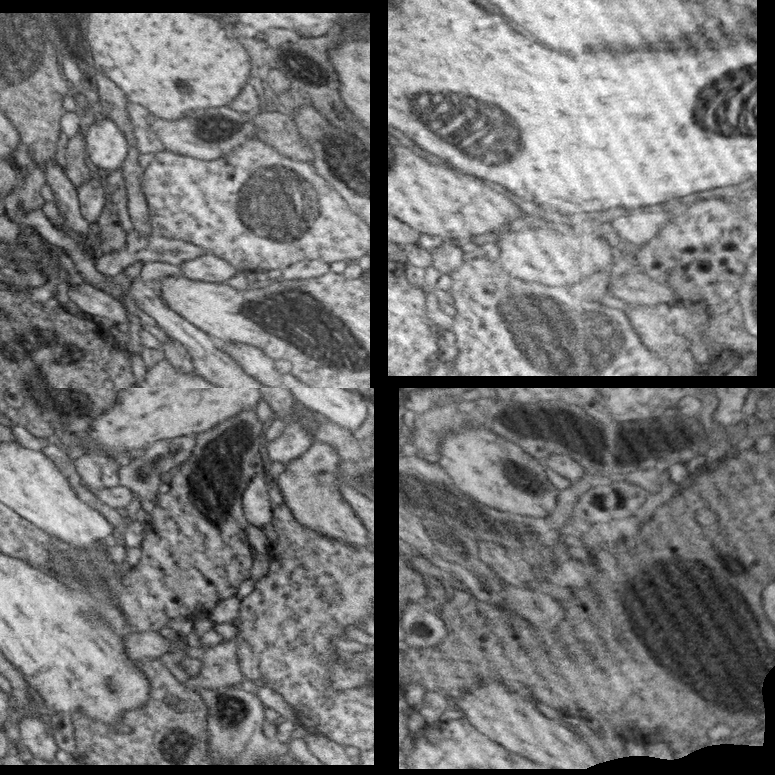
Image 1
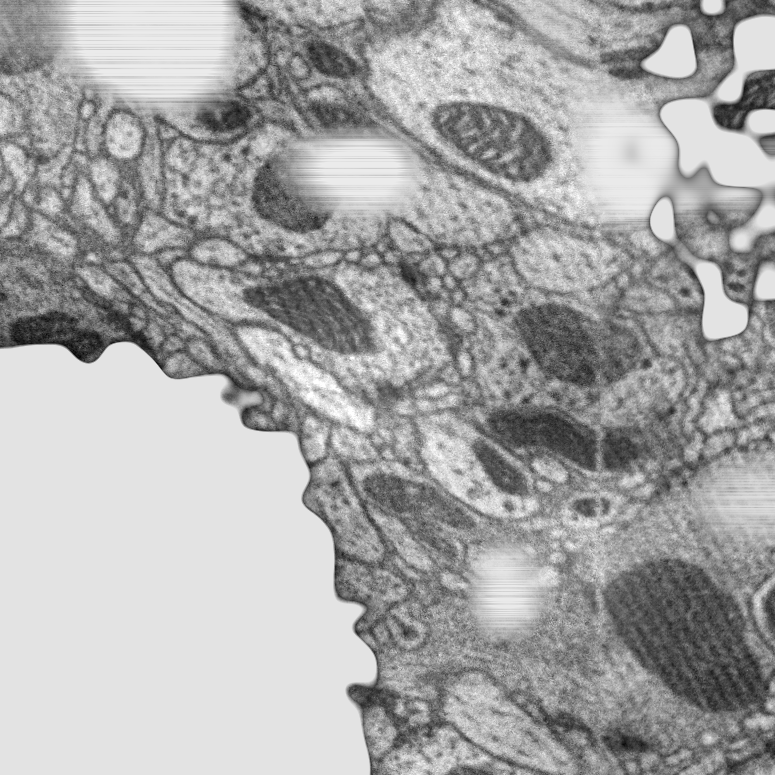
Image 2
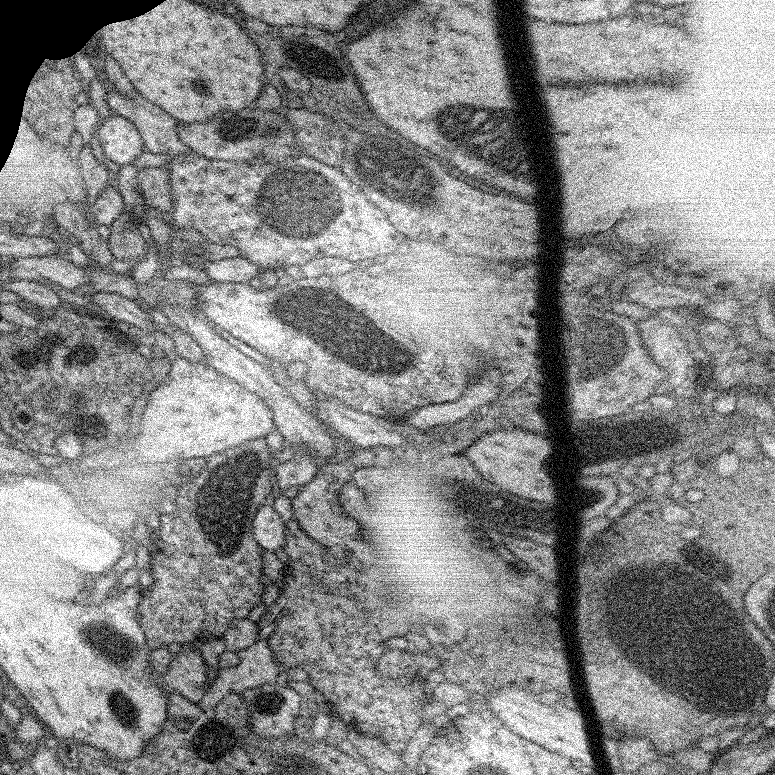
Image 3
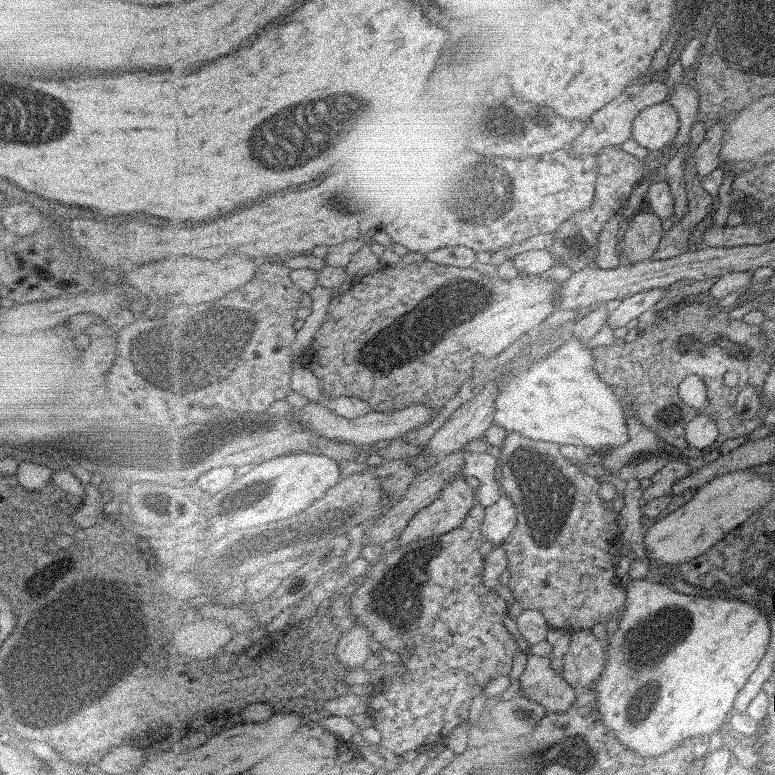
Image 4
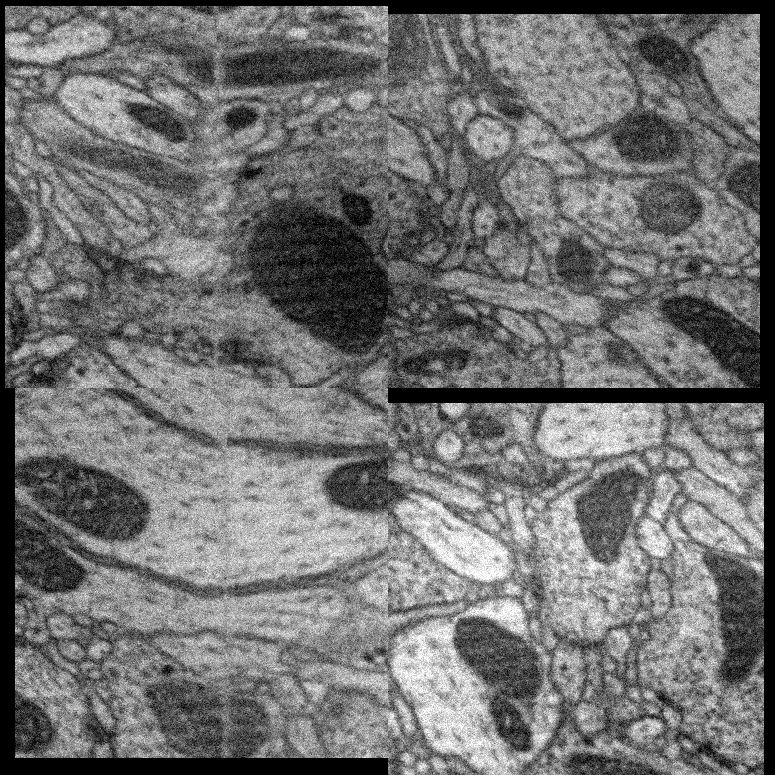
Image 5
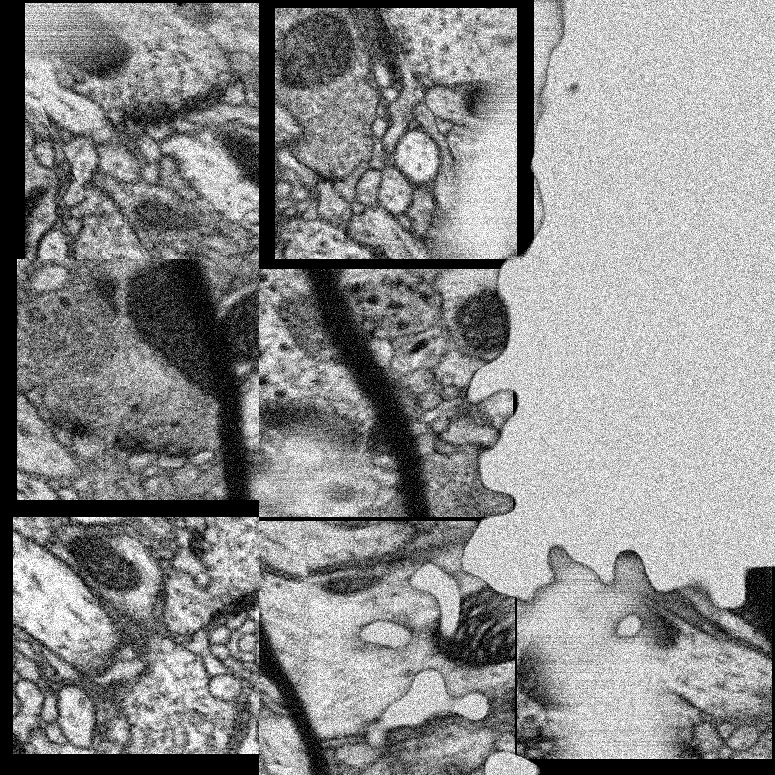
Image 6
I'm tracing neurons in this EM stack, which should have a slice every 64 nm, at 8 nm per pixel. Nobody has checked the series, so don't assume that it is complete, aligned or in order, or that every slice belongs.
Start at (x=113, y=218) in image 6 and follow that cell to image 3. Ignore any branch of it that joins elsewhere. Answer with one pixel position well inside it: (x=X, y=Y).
(x=317, y=508)

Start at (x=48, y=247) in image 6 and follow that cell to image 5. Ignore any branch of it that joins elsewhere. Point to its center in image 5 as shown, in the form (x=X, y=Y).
(x=652, y=536)

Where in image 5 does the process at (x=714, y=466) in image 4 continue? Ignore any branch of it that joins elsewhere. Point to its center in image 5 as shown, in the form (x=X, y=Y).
(x=397, y=471)

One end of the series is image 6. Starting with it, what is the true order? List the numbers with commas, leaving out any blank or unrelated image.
6, 2, 1, 3, 4, 5

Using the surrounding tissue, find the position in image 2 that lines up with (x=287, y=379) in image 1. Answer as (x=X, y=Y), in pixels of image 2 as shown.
(x=305, y=367)

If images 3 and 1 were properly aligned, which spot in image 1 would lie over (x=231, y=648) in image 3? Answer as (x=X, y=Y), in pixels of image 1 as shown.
(x=219, y=627)

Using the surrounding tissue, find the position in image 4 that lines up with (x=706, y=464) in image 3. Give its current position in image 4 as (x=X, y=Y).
(x=52, y=472)

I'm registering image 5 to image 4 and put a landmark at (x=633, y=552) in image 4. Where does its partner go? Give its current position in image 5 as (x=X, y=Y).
(x=517, y=567)

